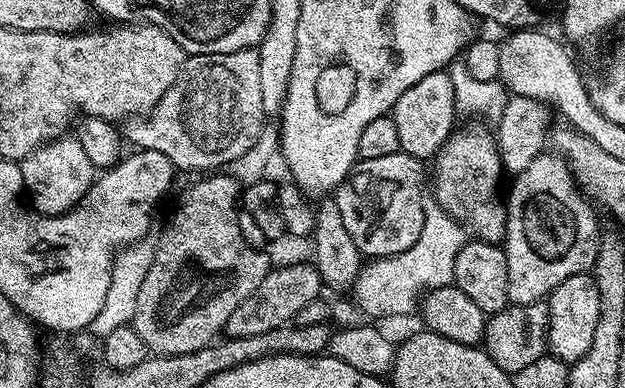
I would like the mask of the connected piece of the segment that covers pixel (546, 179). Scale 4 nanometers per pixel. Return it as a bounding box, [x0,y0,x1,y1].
[502,154,597,307]

